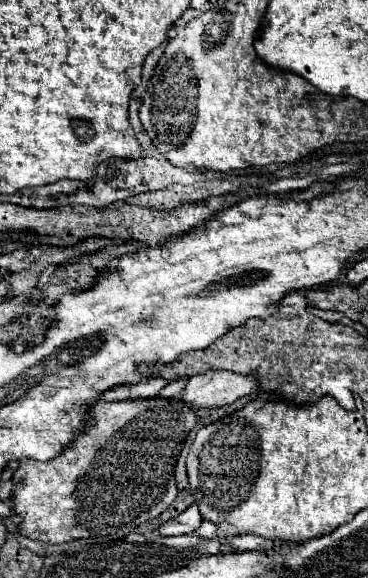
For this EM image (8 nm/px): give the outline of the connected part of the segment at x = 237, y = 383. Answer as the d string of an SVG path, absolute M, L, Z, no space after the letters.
M212 370L200 376L192 376L188 386L182 390L180 400L188 402L186 406L198 408L222 408L236 402L242 396L248 396L256 390L256 380L242 374L232 374L226 370Z

